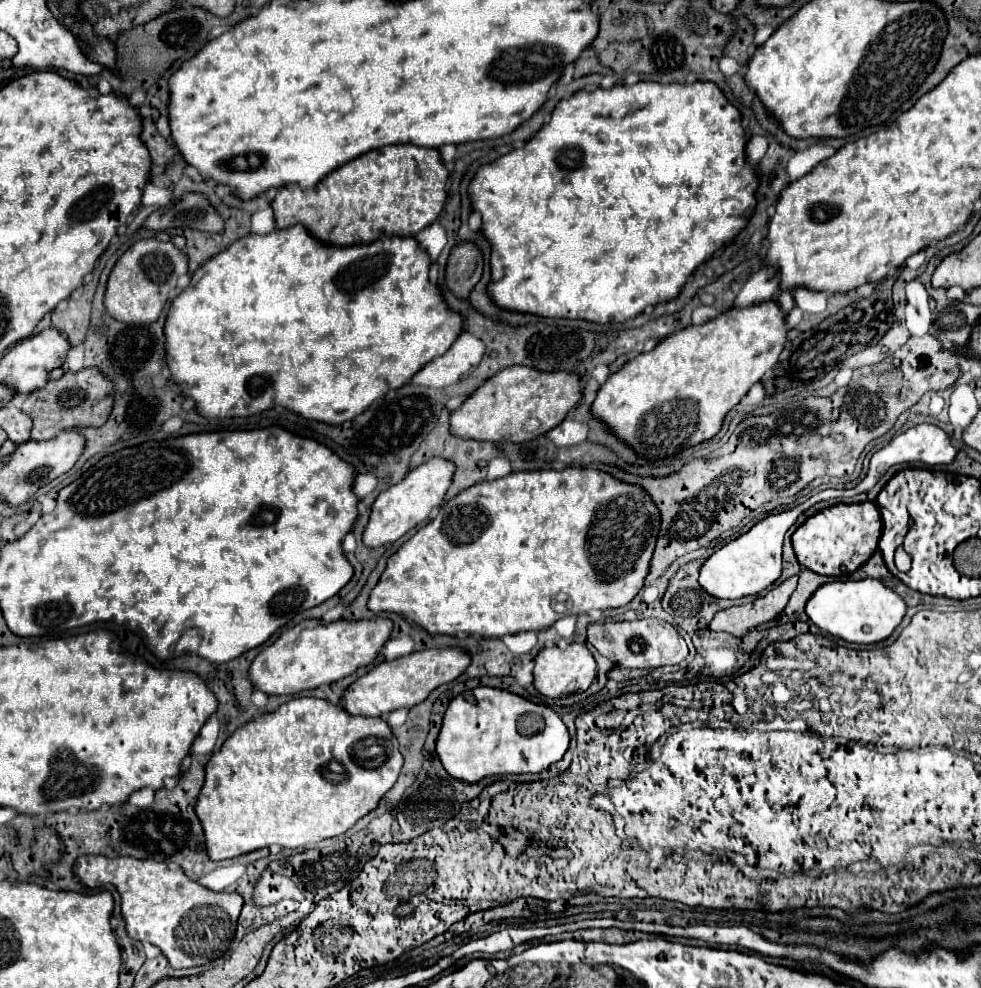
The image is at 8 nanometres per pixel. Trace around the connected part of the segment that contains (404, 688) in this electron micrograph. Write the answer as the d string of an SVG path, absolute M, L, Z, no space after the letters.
M431 648L411 652L403 658L381 662L371 672L353 682L343 694L343 706L355 716L385 716L397 708L411 708L427 700L427 696L441 684L457 680L471 666L471 656L465 648Z

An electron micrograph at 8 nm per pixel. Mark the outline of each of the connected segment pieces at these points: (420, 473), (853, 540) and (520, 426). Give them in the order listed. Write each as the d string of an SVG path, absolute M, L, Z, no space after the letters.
M431 458L429 462L413 468L399 484L387 488L385 492L381 492L377 496L377 500L371 508L371 520L363 534L363 542L371 548L393 544L403 534L407 534L409 530L413 530L415 526L425 522L429 512L435 506L443 504L453 476L455 476L455 462L447 460L447 458Z
M875 502L837 504L807 518L791 536L801 566L827 576L849 576L861 568L877 550L881 538L881 514Z
M511 366L489 378L461 408L451 412L451 430L455 436L471 440L527 442L559 426L581 398L583 386L577 372L541 372L527 366Z

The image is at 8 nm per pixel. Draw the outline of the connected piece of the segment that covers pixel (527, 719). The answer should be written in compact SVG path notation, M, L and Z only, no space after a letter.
M479 686L475 690L463 692L451 700L445 716L443 728L437 738L437 754L445 766L445 770L459 780L477 782L485 776L499 776L499 774L537 774L547 770L553 762L559 762L569 748L569 730L565 722L559 718L555 710L543 704L535 704L525 700L513 692Z

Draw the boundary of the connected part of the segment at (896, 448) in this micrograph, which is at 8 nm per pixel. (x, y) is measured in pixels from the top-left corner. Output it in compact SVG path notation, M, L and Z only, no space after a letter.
M919 424L919 426L913 426L909 428L905 434L893 438L885 448L881 448L879 452L875 452L873 460L869 466L875 466L875 472L871 470L869 476L871 478L865 478L865 490L869 490L873 484L877 484L877 480L887 472L887 464L883 462L891 462L893 464L915 464L915 462L921 462L921 464L927 464L927 466L935 466L935 464L951 464L957 456L957 450L953 448L951 444L951 438L945 430L941 430L939 426L935 424Z

